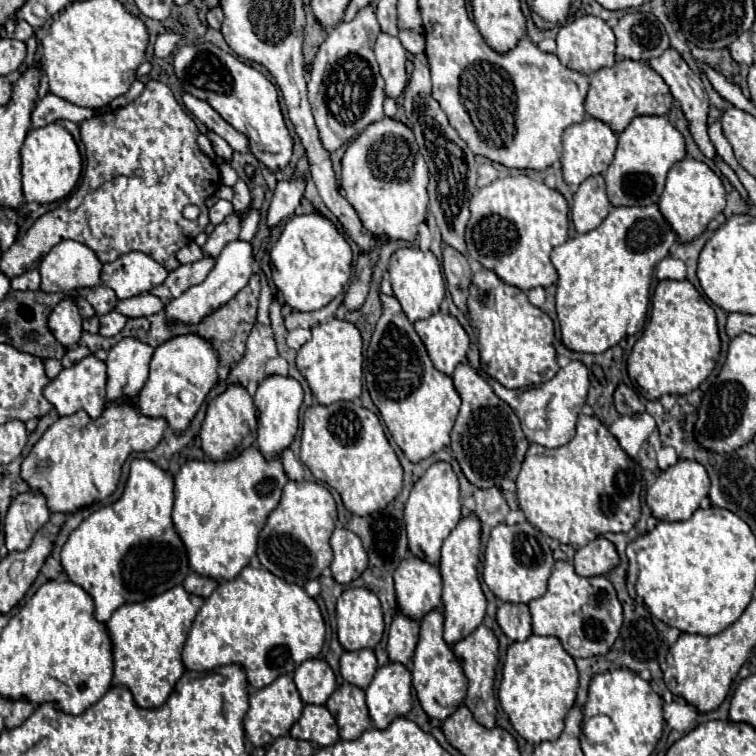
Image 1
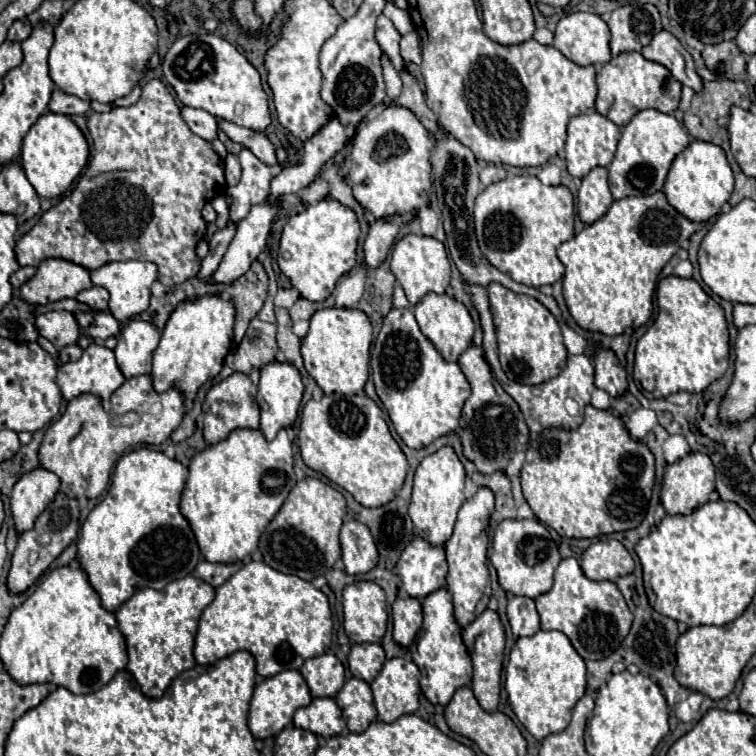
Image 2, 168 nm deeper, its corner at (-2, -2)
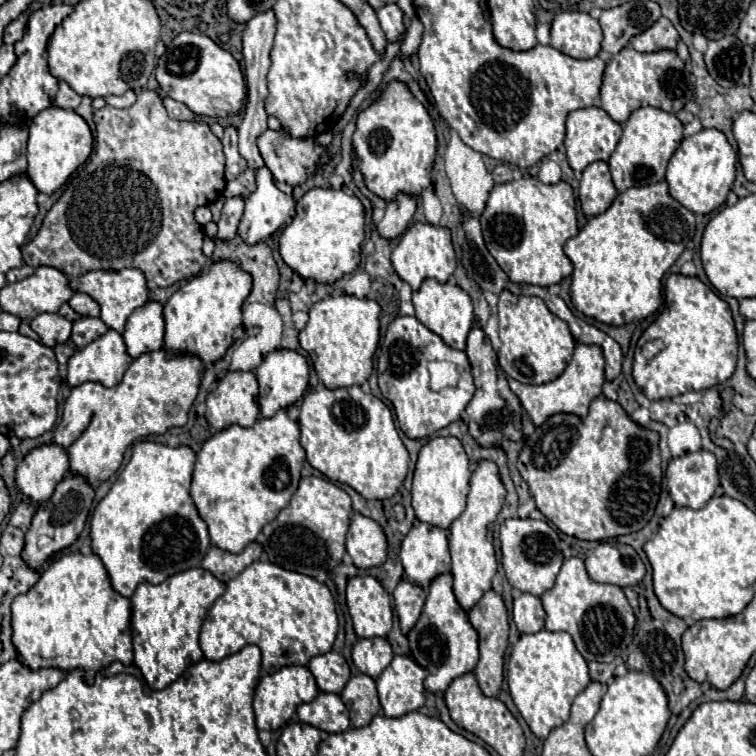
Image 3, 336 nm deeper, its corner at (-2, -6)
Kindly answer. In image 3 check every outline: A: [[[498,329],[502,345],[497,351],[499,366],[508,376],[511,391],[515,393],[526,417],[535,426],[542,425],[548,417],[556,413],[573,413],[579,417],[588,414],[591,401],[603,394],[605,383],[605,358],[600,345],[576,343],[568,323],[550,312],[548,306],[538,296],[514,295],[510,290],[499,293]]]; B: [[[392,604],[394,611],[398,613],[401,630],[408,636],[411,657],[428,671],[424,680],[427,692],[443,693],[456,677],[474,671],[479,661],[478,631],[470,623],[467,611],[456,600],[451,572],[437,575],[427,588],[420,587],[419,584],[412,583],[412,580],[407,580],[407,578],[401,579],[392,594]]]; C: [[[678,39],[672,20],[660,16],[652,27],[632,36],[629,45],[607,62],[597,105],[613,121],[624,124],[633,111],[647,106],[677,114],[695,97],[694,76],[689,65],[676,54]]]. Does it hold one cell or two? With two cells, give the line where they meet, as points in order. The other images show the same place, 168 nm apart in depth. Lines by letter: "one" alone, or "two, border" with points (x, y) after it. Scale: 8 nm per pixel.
A: two, border (576, 343), (571, 359), (556, 378), (541, 384), (525, 383), (511, 377), (508, 378)
B: two, border (427, 588), (420, 614), (407, 631), (407, 634)
C: two, border (629, 45), (640, 52), (651, 52), (661, 48), (675, 50)

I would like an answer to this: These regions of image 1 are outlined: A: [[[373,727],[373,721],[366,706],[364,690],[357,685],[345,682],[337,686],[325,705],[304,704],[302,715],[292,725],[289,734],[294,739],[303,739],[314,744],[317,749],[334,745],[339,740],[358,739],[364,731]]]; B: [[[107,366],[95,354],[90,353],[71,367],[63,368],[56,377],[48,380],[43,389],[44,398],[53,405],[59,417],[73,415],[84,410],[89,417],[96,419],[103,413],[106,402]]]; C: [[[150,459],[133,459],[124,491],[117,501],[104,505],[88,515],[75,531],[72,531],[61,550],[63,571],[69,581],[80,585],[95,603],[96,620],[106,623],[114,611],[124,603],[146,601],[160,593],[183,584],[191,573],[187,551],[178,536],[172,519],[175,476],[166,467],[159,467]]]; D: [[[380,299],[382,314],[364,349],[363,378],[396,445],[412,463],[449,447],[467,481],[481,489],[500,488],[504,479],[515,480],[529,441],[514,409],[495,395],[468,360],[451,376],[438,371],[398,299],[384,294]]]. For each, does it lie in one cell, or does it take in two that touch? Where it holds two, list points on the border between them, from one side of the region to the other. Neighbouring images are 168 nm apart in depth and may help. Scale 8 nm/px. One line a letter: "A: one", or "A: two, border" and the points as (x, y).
A: two, border (324, 706), (333, 716), (340, 739)
B: one
C: one
D: two, border (451, 375), (453, 384), (460, 397), (460, 406), (451, 428), (449, 446)

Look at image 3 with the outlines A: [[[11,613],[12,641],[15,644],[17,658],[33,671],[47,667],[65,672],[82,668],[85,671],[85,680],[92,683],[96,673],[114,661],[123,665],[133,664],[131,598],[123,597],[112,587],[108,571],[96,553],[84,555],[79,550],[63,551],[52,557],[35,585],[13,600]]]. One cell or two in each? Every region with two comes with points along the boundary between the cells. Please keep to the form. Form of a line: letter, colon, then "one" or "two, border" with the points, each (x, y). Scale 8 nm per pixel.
A: one

